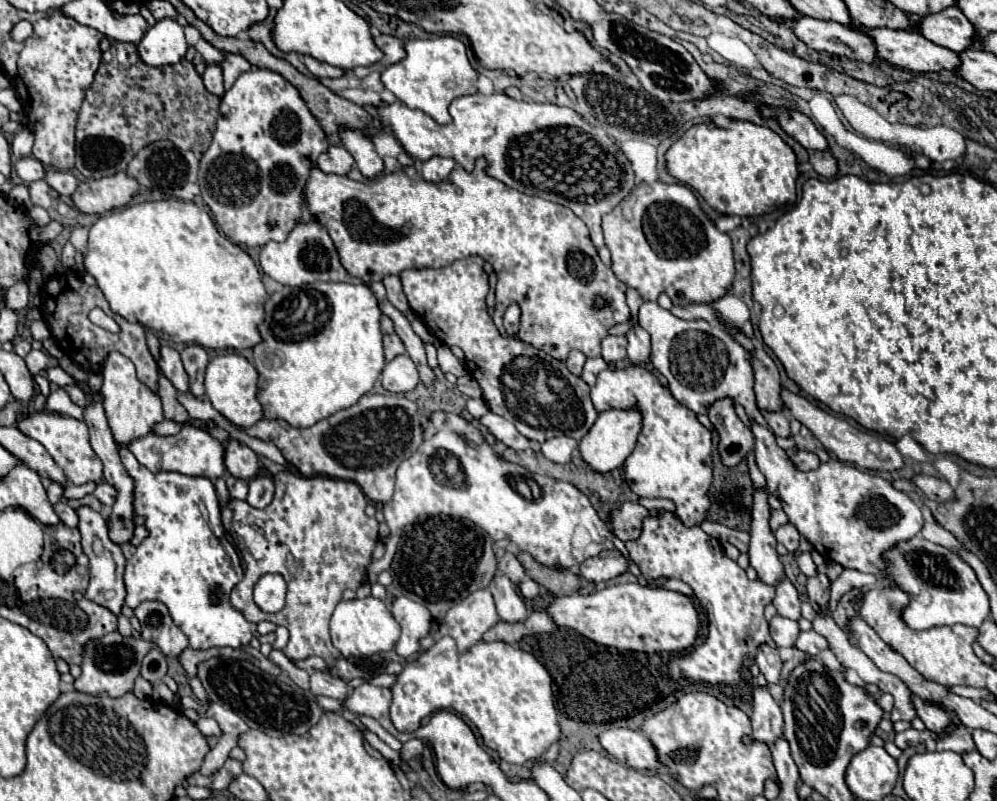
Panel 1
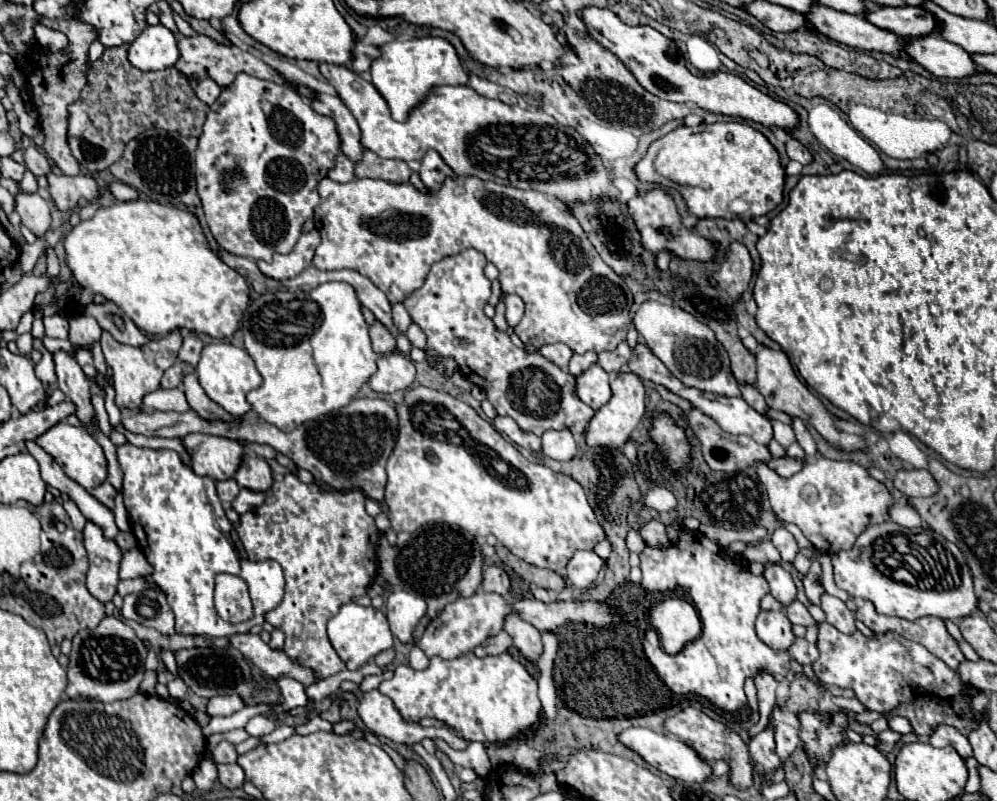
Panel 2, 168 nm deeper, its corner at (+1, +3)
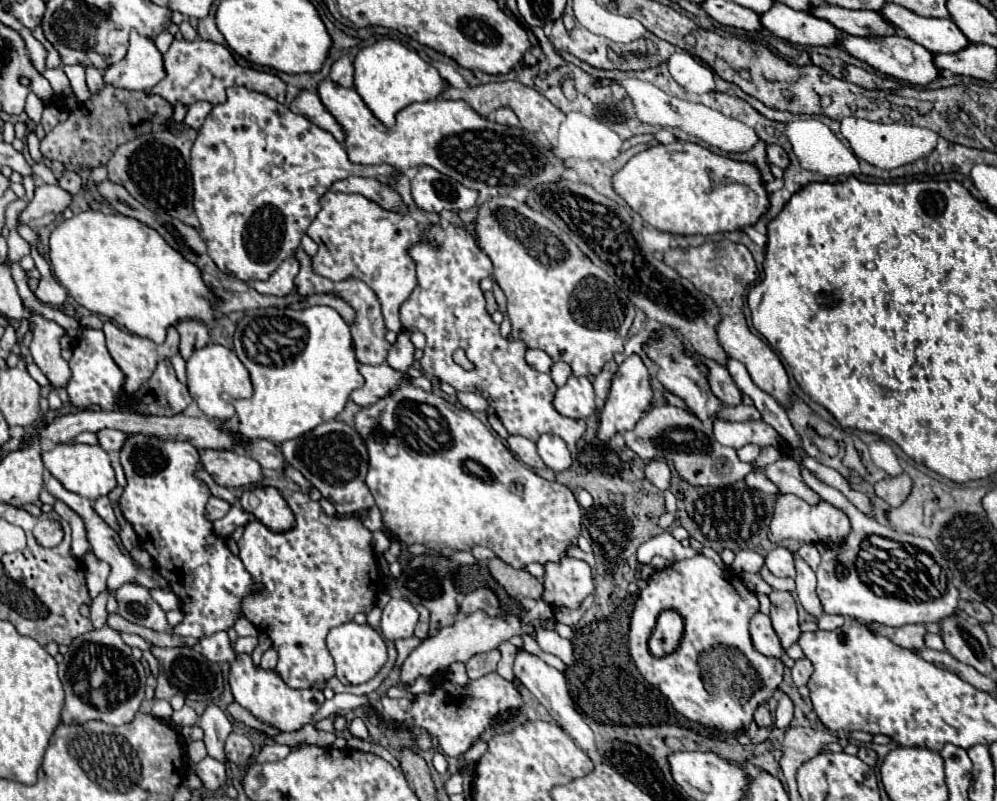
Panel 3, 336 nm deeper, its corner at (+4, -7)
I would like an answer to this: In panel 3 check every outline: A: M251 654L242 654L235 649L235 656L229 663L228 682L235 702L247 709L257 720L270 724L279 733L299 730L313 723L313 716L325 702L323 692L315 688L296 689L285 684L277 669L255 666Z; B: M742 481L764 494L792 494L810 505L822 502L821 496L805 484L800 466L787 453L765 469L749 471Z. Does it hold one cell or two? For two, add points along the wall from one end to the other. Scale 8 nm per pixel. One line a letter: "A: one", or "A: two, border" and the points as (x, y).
A: one
B: two, border (762, 469), (776, 485), (778, 494)

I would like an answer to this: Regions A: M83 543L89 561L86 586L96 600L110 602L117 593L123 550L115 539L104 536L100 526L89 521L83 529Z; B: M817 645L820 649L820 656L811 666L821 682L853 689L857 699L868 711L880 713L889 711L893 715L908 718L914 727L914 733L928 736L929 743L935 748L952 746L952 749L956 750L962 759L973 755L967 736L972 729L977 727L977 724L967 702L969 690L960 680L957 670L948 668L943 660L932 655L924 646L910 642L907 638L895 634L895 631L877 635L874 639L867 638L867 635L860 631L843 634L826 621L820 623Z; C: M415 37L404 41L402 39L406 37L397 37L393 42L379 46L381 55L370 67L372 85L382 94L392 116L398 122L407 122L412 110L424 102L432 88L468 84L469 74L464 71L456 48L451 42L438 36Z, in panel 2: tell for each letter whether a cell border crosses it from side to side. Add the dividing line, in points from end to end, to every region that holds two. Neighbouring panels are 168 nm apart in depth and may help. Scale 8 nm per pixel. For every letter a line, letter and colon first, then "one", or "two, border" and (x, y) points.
A: one
B: two, border (929, 736), (929, 733), (939, 723), (953, 725), (966, 736)
C: one

